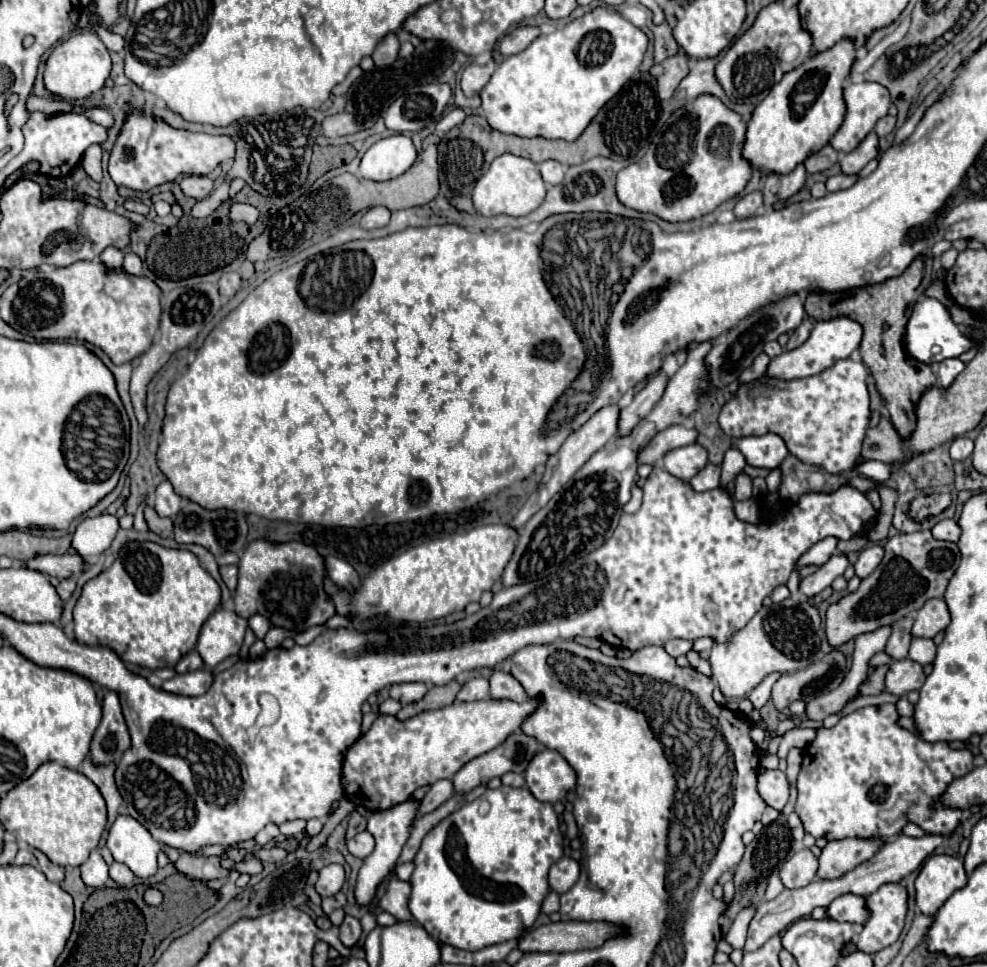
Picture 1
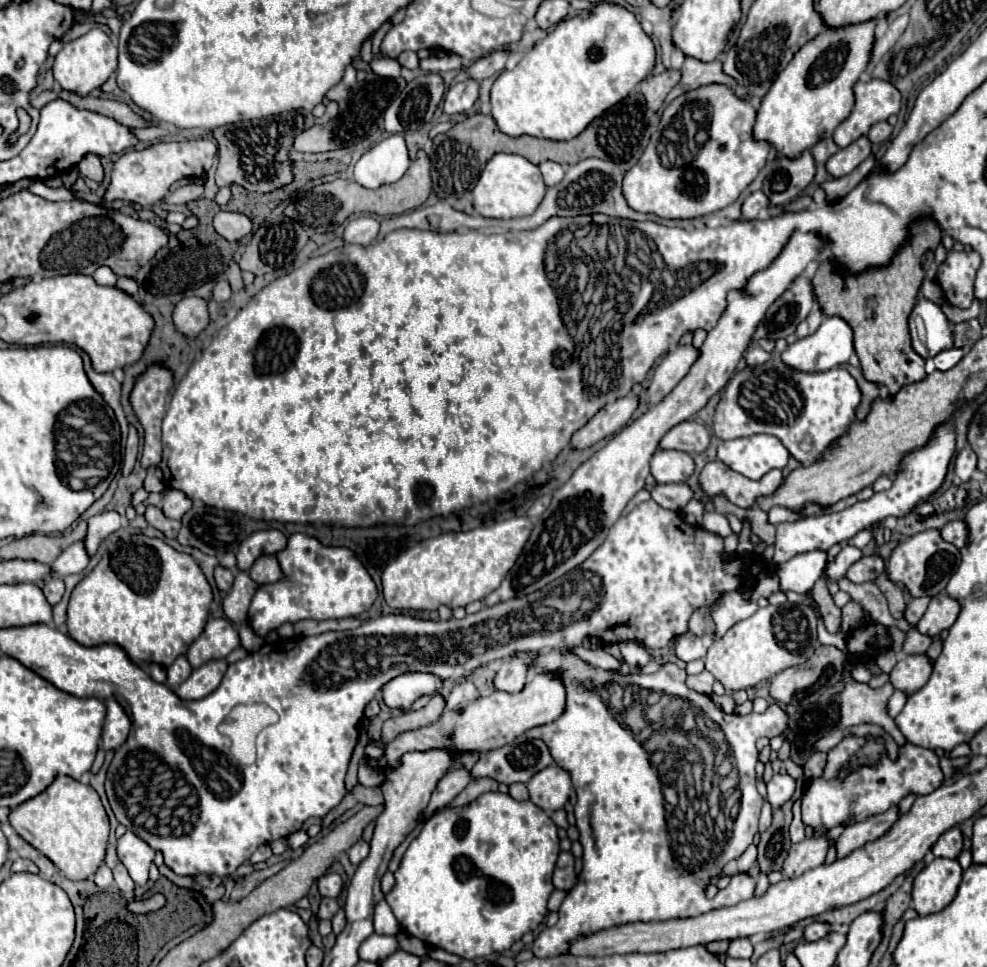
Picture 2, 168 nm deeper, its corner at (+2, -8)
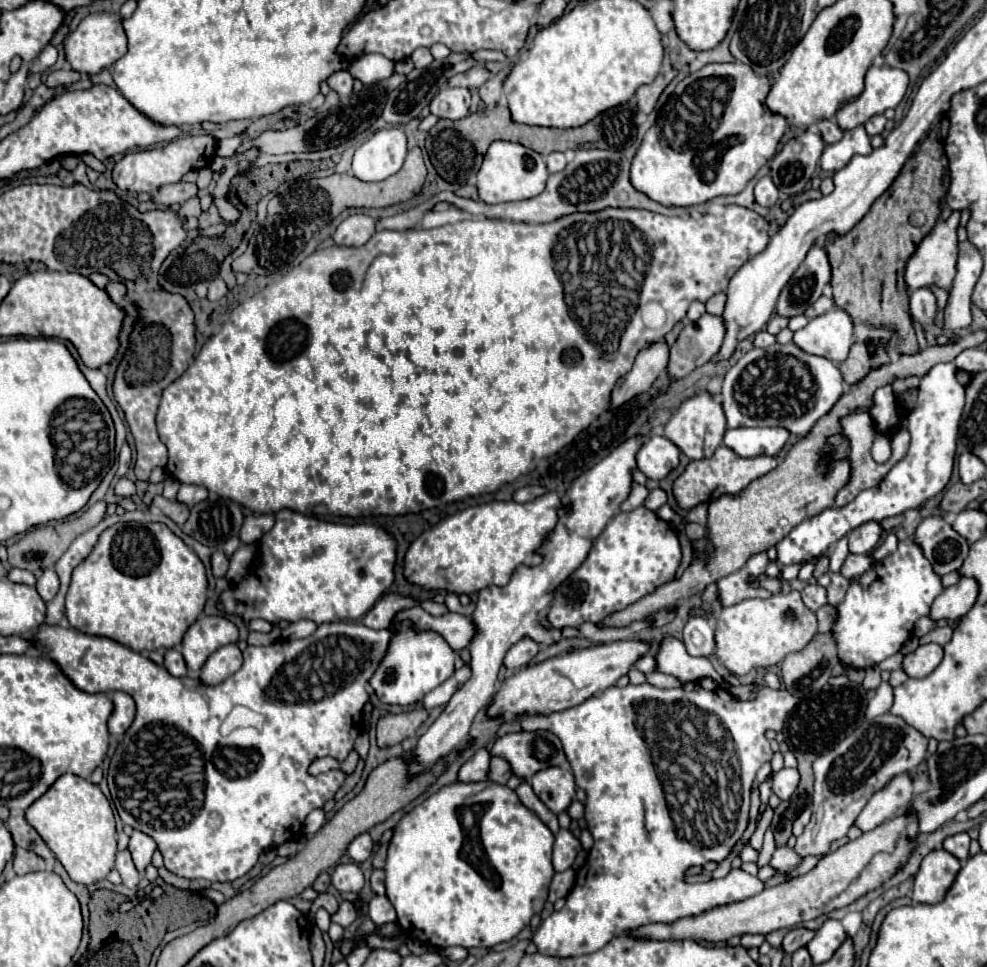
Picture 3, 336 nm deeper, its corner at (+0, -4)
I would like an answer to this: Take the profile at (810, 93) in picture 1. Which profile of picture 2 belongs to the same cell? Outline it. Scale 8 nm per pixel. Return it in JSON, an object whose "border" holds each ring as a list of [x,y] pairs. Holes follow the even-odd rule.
{"border":[[[878,19],[846,27],[824,27],[818,39],[810,39],[778,73],[778,79],[764,95],[754,137],[772,143],[784,157],[798,157],[802,151],[814,147],[818,139],[832,135],[854,107],[852,87],[870,63],[876,23]]]}

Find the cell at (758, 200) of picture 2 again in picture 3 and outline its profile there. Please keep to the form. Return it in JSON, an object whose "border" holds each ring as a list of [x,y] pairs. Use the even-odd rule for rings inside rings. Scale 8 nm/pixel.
{"border":[[[762,177],[754,187],[756,203],[762,207],[772,207],[778,201],[778,189],[770,177]]]}

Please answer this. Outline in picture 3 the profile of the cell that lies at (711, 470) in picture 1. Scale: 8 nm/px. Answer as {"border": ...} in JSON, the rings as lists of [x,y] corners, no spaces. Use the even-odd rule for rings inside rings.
{"border":[[[652,489],[650,491],[650,495],[646,497],[646,501],[644,501],[644,505],[648,507],[648,509],[652,509],[652,511],[656,511],[656,509],[660,509],[664,503],[668,503],[668,493],[664,491],[664,489]]]}

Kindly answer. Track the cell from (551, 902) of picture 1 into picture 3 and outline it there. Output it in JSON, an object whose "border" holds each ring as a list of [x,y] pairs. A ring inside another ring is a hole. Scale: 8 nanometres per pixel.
{"border":[[[574,869],[556,873],[554,879],[552,879],[552,885],[550,885],[550,895],[548,895],[548,899],[554,903],[554,901],[566,897],[566,895],[570,893],[570,889],[574,887],[574,883],[576,883],[576,873],[574,873]]]}

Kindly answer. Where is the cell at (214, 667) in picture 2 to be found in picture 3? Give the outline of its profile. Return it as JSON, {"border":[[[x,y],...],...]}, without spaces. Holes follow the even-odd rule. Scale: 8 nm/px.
{"border":[[[232,643],[228,647],[220,647],[216,653],[208,657],[204,667],[200,669],[198,679],[204,685],[218,685],[224,679],[228,679],[230,675],[234,675],[240,669],[240,665],[242,665],[242,653]]]}

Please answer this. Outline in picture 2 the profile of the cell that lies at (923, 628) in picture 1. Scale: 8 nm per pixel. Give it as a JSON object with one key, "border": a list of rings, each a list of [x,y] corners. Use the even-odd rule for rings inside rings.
{"border":[[[942,593],[932,597],[926,613],[922,615],[922,619],[918,621],[916,629],[924,635],[936,637],[940,635],[940,631],[950,629],[954,625],[954,621],[958,619],[958,611],[960,611],[960,603],[956,599],[950,599],[950,595]]]}

